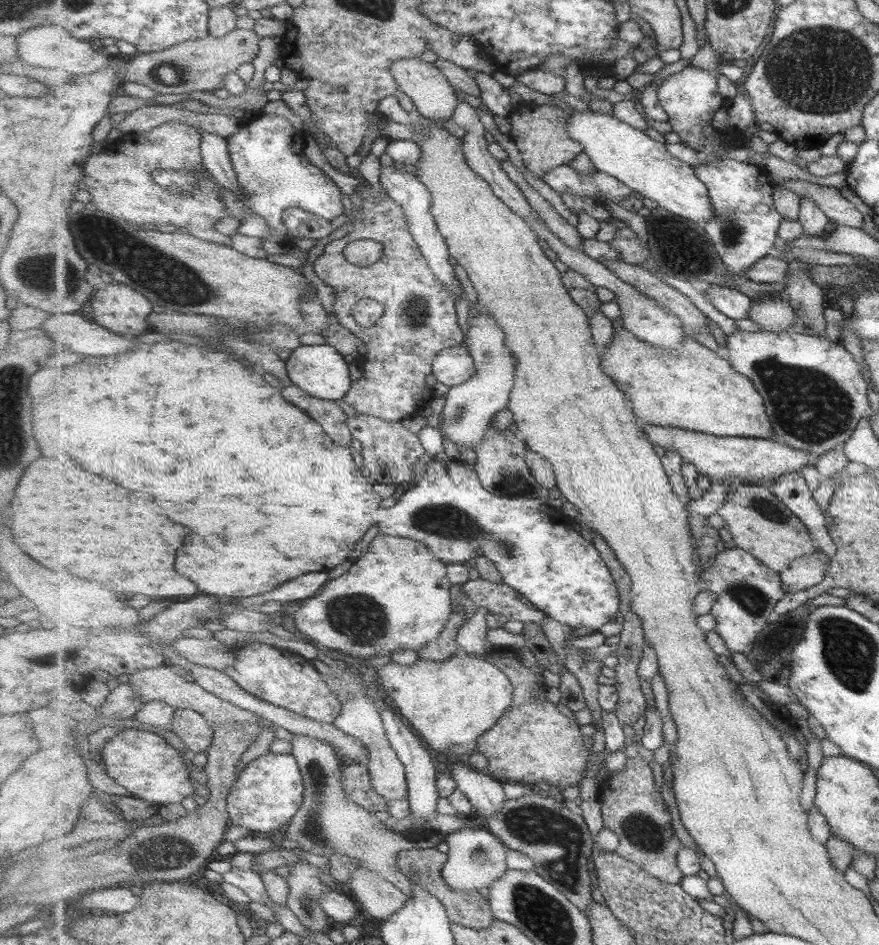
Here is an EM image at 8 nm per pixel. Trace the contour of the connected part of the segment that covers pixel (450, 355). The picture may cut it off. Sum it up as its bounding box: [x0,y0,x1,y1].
[433,345,475,387]

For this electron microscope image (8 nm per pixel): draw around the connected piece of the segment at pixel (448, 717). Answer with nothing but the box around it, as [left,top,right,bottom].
[377,653,514,753]

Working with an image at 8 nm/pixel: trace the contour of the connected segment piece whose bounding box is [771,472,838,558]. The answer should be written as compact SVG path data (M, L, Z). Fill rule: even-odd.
M801 472L785 474L771 483L774 494L807 526L816 548L835 556L838 547L825 527L825 516L821 506L815 502L811 488L807 486Z

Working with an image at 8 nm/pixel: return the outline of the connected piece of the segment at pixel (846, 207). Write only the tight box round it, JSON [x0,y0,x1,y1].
[779,178,863,229]

